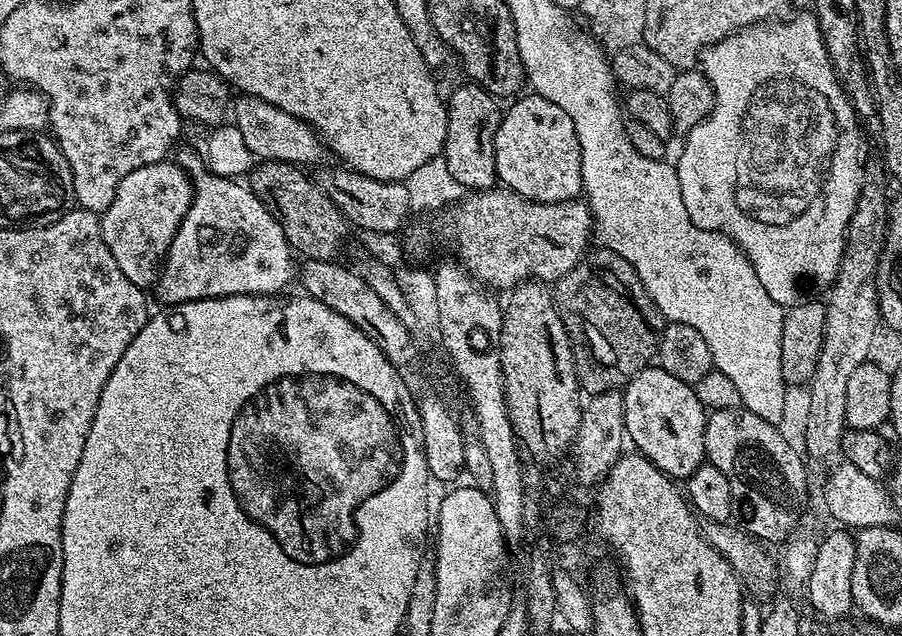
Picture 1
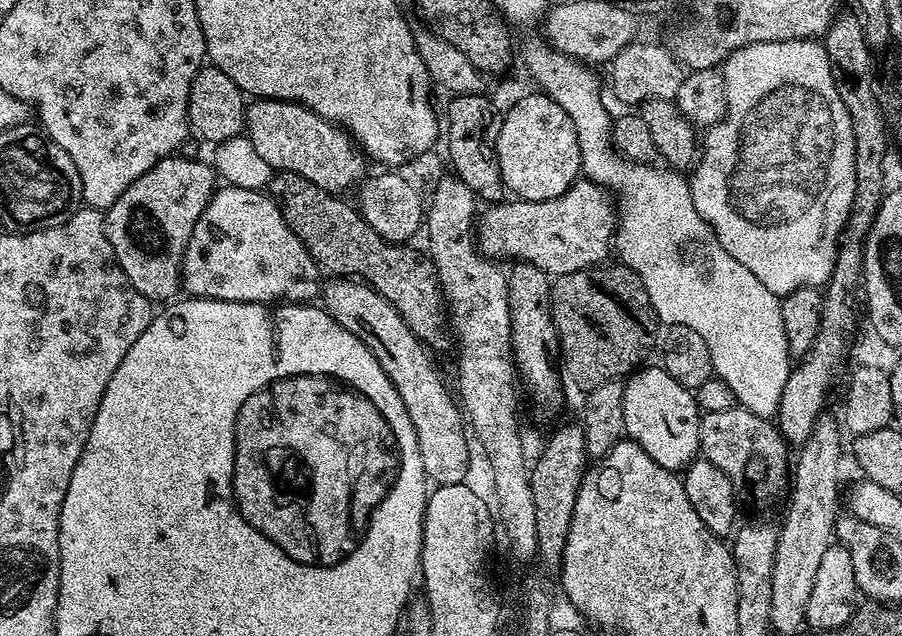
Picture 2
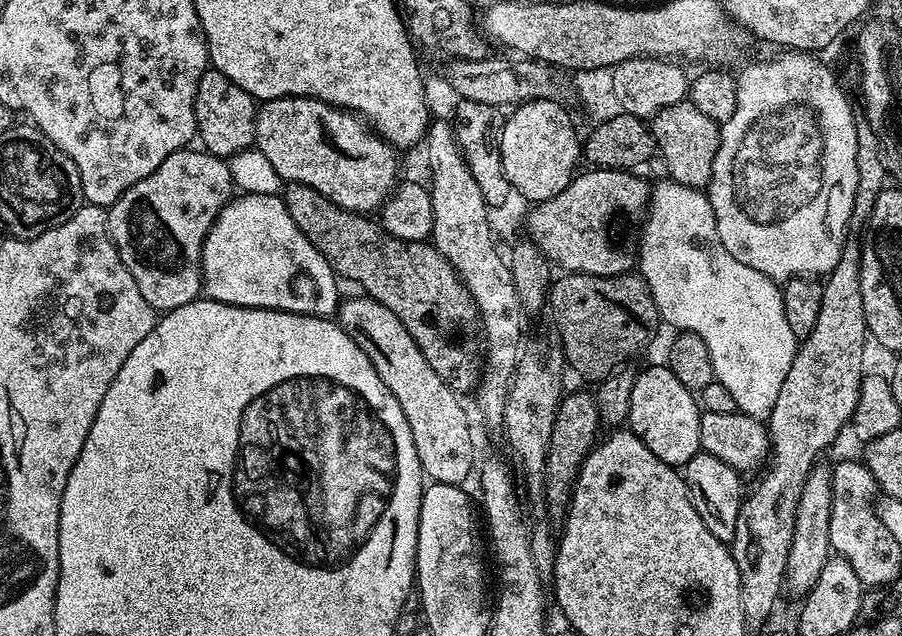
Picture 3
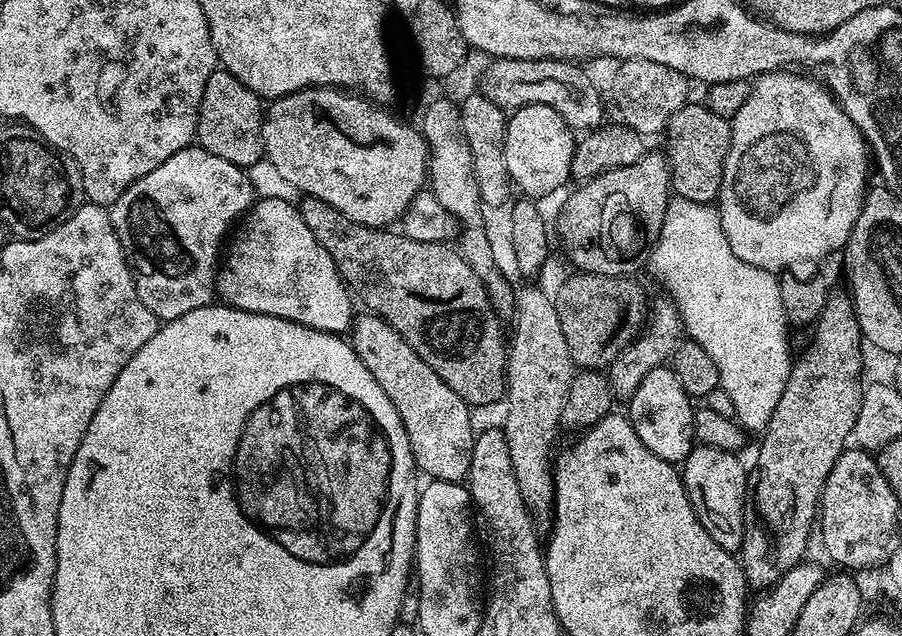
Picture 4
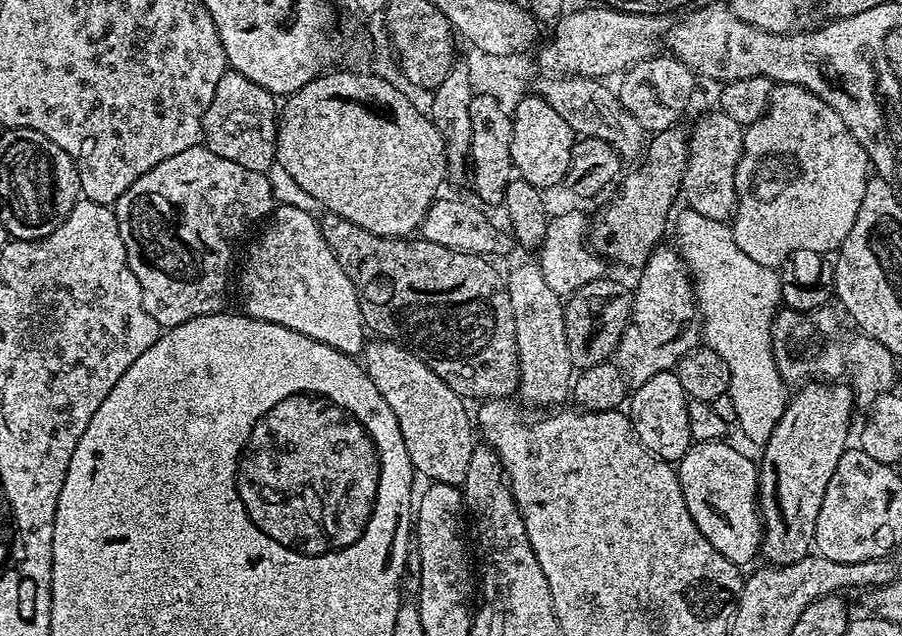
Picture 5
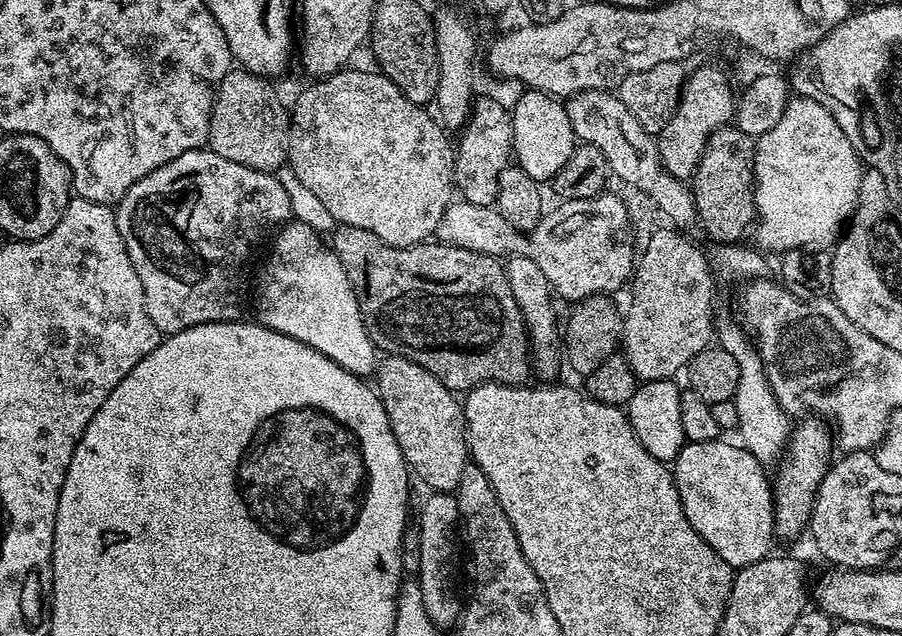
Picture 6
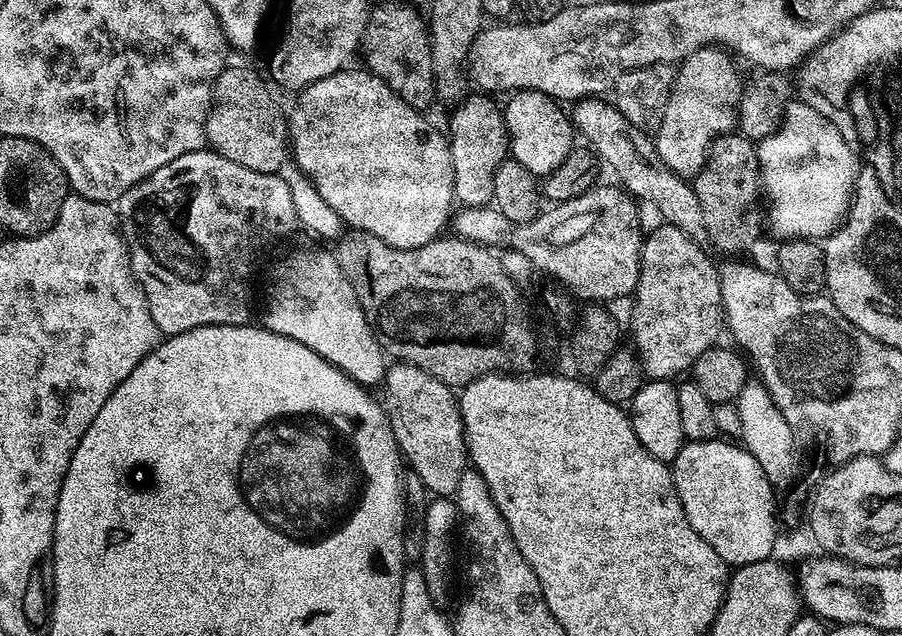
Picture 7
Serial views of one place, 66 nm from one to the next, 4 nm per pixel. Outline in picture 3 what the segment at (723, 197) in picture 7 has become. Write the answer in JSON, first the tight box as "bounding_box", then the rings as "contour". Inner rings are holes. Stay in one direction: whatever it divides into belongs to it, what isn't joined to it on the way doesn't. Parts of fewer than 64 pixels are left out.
{"bounding_box":[650,98,721,190],"contour":[[[686,98],[682,102],[674,102],[674,106],[666,106],[662,110],[658,110],[650,121],[650,127],[652,137],[656,140],[659,159],[664,159],[670,179],[682,186],[699,190],[707,189],[714,170],[714,154],[718,154],[720,145],[721,125],[716,124],[714,118],[706,118],[706,114],[702,114],[702,110],[698,110],[698,106],[694,106],[691,99]]]}

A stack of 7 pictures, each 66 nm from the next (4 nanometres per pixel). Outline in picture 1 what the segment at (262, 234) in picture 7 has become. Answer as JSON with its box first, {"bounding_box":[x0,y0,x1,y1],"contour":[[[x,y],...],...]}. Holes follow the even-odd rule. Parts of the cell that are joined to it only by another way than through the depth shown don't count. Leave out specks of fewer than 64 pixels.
{"bounding_box":[100,160,192,290],"contour":[[[160,160],[150,166],[138,166],[138,170],[130,170],[130,174],[118,182],[114,202],[110,202],[108,209],[100,216],[100,229],[106,246],[110,246],[110,254],[114,254],[114,262],[118,262],[118,270],[122,270],[122,274],[126,274],[134,286],[148,290],[159,280],[164,257],[174,242],[174,234],[178,234],[178,226],[182,218],[186,218],[186,210],[190,210],[192,193],[188,173],[168,160]]]}

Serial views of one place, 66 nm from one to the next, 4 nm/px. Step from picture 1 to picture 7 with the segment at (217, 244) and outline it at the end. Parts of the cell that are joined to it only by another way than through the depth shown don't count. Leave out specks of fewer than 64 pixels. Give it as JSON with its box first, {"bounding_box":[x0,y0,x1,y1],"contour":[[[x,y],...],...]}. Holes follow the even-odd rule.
{"bounding_box":[262,251,386,385],"contour":[[[331,251],[300,252],[285,266],[284,277],[277,282],[276,289],[268,300],[268,313],[265,314],[262,324],[271,332],[277,332],[286,338],[294,338],[294,342],[302,342],[302,346],[310,346],[314,354],[326,358],[326,362],[345,372],[357,384],[379,385],[386,375],[386,363],[384,364],[386,353],[366,322],[364,307],[354,294],[354,286],[350,286],[339,260]]]}

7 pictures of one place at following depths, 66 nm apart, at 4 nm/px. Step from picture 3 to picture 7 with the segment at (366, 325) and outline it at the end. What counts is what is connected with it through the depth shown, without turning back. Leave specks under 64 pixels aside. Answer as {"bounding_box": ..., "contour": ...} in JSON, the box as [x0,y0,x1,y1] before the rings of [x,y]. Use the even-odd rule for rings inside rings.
{"bounding_box":[382,363,469,498],"contour":[[[393,363],[387,369],[382,381],[382,407],[388,416],[388,425],[392,427],[392,433],[396,439],[396,446],[400,449],[400,455],[406,461],[407,467],[428,487],[429,493],[436,498],[455,497],[458,490],[458,482],[469,463],[468,448],[464,444],[464,423],[460,417],[460,405],[453,389],[449,388],[438,378],[426,374],[413,364]]]}

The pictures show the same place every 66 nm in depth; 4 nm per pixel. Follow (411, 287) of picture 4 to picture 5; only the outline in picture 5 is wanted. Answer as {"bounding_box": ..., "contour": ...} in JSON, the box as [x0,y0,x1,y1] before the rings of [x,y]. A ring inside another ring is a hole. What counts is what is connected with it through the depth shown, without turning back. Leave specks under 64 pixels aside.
{"bounding_box":[320,215,519,402],"contour":[[[325,215],[320,220],[320,229],[330,246],[334,250],[334,258],[342,262],[342,270],[346,270],[346,278],[354,282],[356,292],[360,295],[360,308],[364,312],[364,323],[369,333],[375,334],[381,340],[392,340],[396,344],[403,344],[411,348],[412,352],[454,390],[465,401],[483,402],[485,400],[506,400],[517,395],[519,386],[518,342],[515,340],[514,311],[511,309],[510,298],[505,288],[505,277],[496,273],[495,263],[489,262],[483,256],[475,256],[469,252],[446,250],[446,246],[438,246],[434,242],[423,238],[397,238],[394,236],[379,236],[370,234],[370,230],[362,230],[362,226],[354,226],[354,222],[346,222],[341,216]]]}

